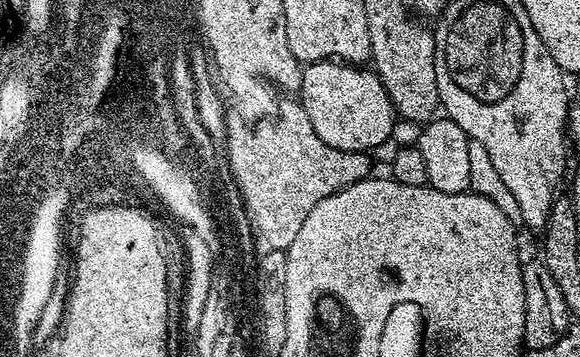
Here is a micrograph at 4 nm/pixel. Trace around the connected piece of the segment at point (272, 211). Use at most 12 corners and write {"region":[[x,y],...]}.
{"region":[[299,101],[227,123],[256,238],[288,251],[307,213],[370,178]]}

